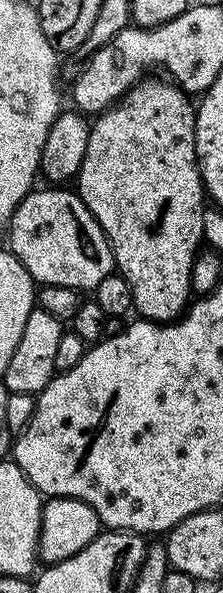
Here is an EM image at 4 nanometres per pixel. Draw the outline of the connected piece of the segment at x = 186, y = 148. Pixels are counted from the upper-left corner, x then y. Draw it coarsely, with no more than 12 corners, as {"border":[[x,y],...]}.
{"border":[[142,78],[75,191],[142,320],[191,303],[207,207],[192,100]]}

